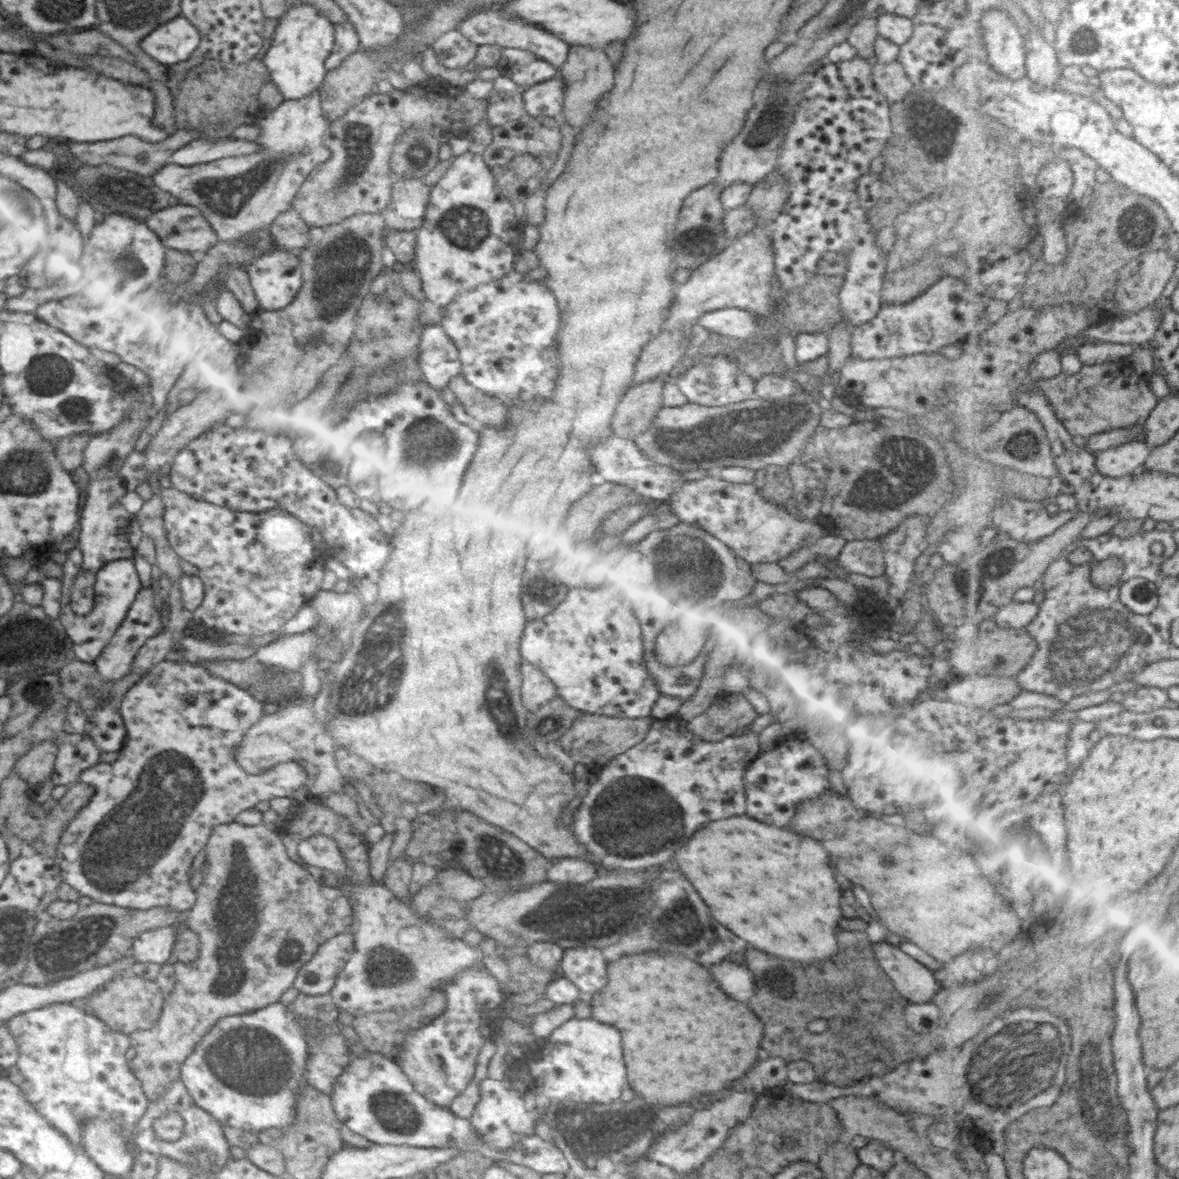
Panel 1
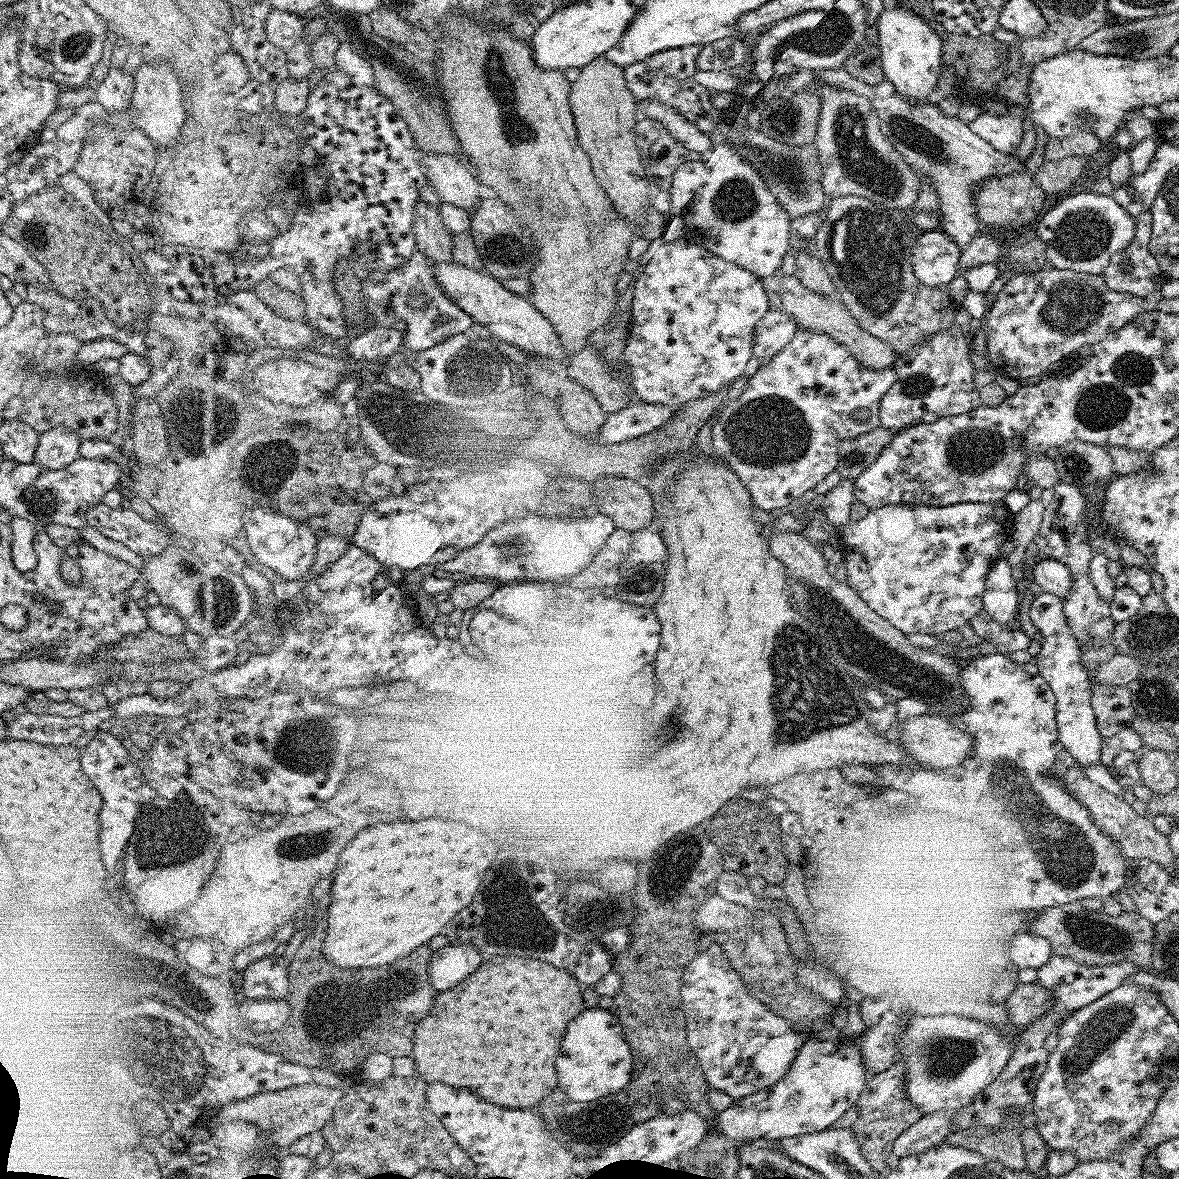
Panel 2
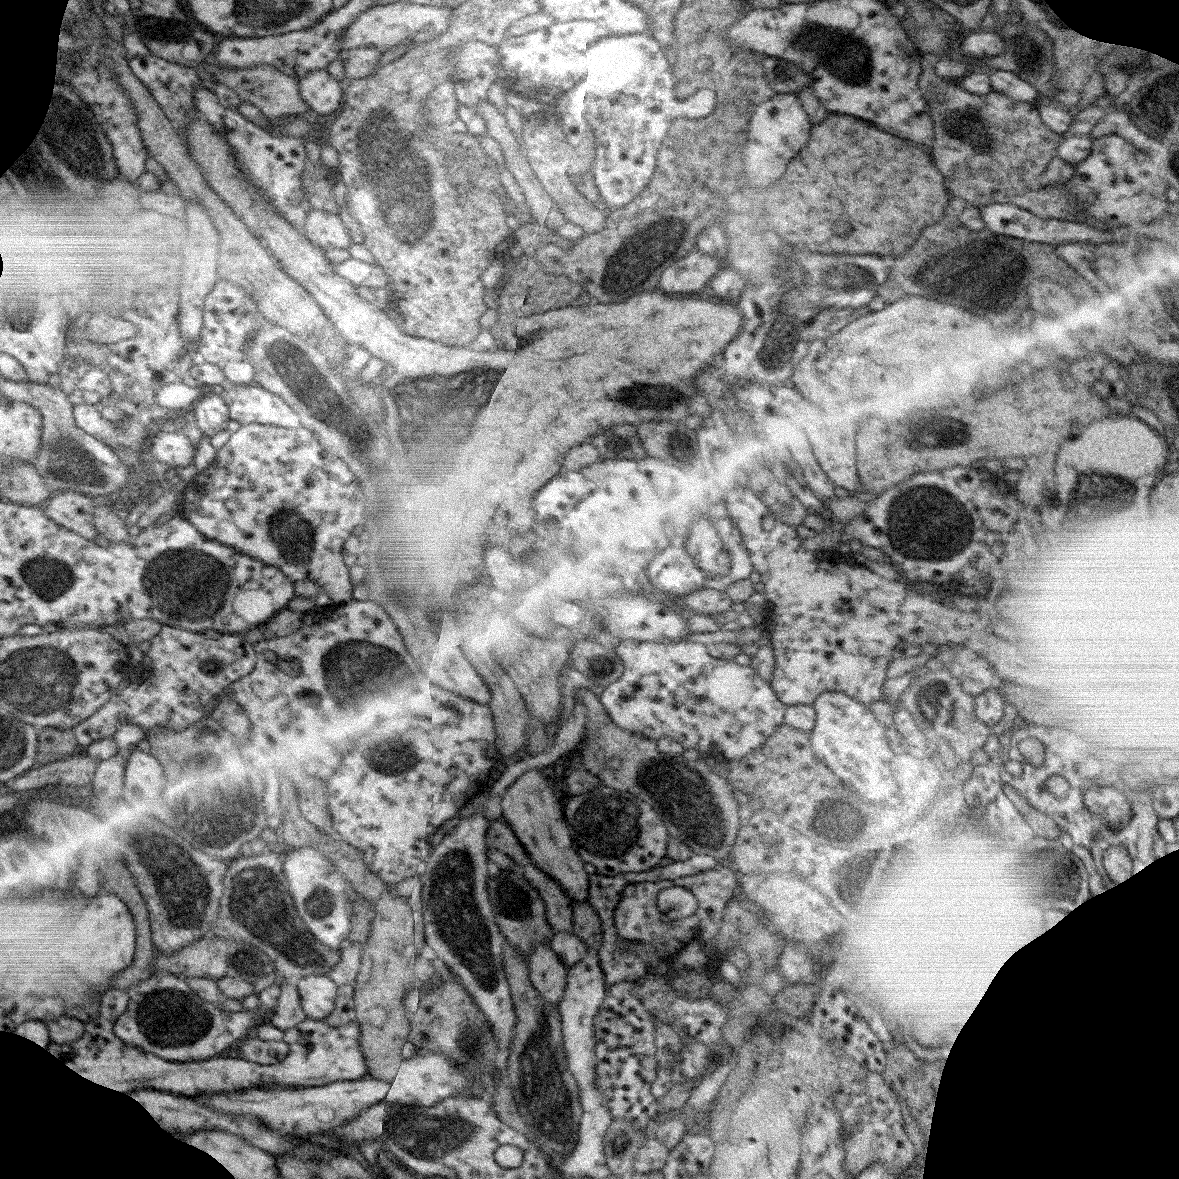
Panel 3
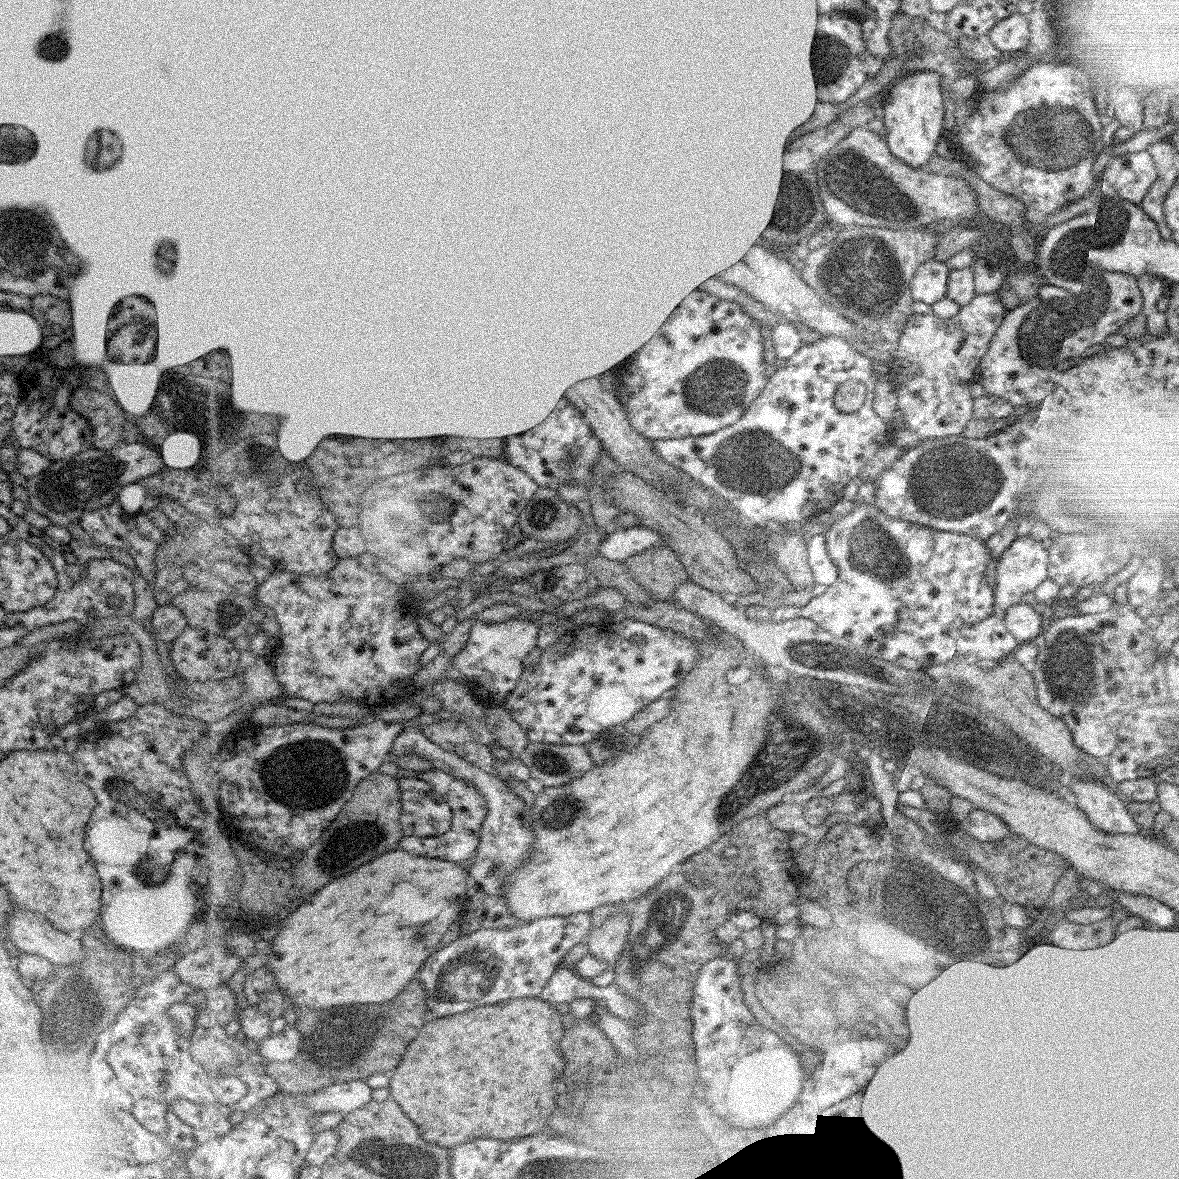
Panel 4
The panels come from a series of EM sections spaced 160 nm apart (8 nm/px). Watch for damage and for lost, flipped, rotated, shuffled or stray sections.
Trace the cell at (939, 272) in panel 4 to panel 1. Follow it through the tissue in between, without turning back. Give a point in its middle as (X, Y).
(276, 279)

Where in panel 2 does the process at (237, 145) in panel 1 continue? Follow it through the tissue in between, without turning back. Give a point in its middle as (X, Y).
(1004, 133)

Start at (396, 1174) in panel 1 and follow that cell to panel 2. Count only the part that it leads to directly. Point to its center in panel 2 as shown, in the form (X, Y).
(835, 1153)

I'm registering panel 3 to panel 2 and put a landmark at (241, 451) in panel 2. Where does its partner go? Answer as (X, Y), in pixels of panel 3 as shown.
(856, 837)

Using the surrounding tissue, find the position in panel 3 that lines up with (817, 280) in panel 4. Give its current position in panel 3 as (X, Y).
(253, 813)

